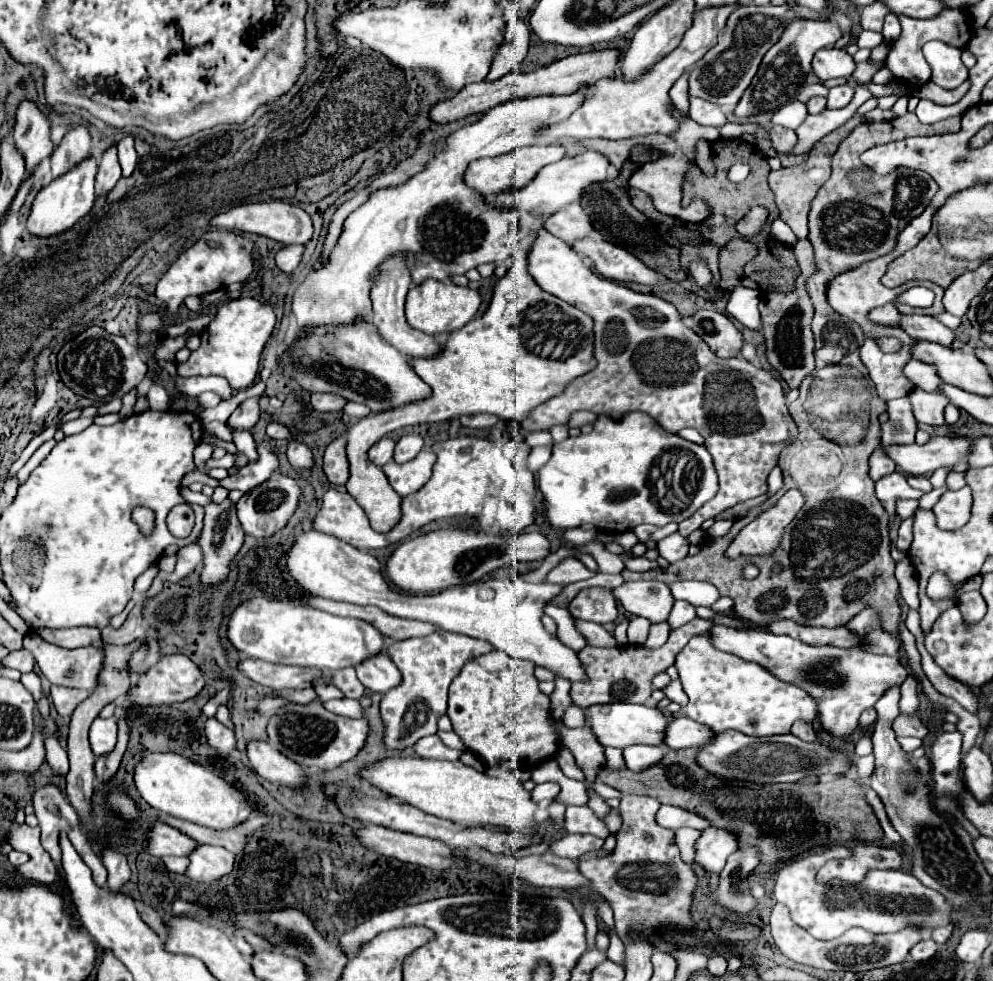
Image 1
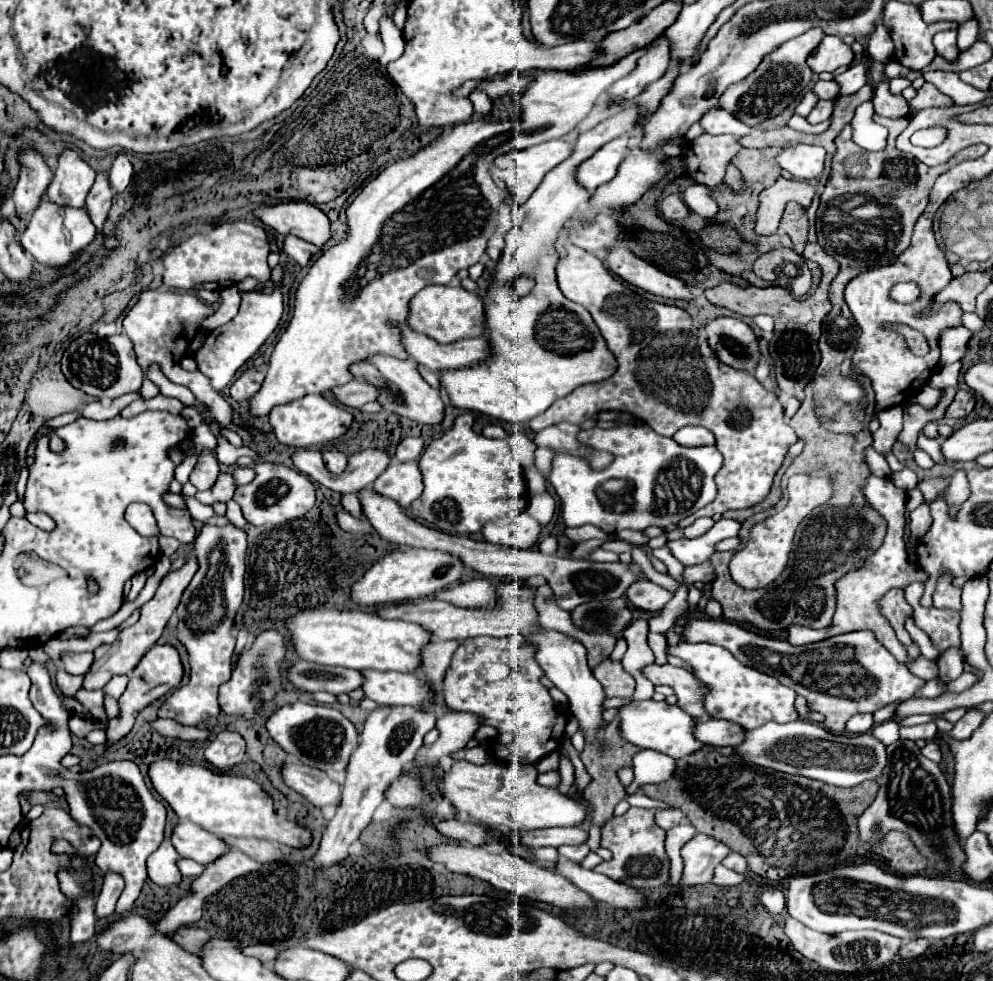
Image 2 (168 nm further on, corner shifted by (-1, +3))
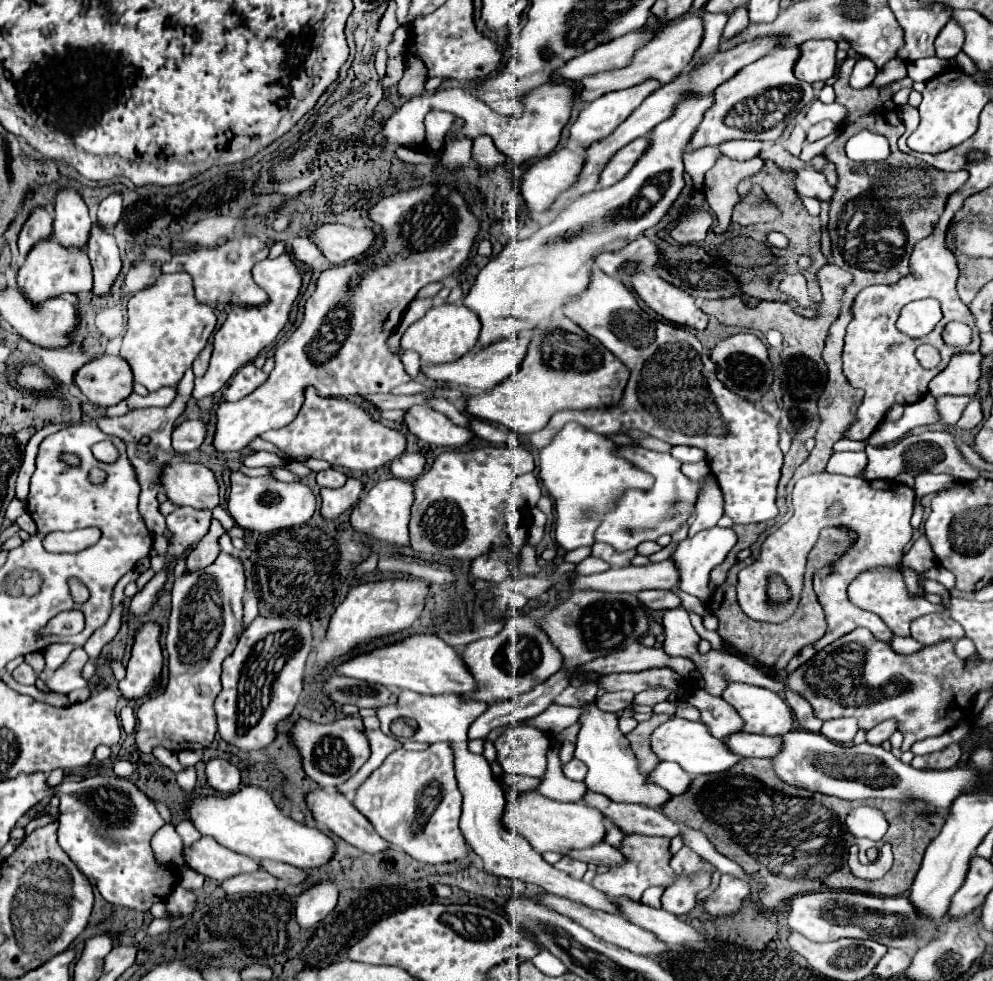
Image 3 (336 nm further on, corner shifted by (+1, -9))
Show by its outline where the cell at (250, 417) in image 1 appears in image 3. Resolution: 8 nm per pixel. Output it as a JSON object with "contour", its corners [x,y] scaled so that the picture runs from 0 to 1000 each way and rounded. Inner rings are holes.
{"contour":[[[249,371],[247,375],[243,375],[237,383],[235,383],[235,387],[233,387],[233,391],[229,393],[229,398],[227,398],[227,408],[243,408],[245,404],[249,404],[249,402],[253,402],[257,396],[261,396],[265,389],[269,387],[269,381],[265,379],[265,377],[261,377],[261,375],[257,375],[255,371]]]}

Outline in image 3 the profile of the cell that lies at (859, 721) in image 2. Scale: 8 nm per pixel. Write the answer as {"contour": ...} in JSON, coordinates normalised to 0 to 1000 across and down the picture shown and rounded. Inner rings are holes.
{"contour":[[[845,732],[845,734],[833,734],[829,736],[827,748],[833,750],[839,756],[845,758],[857,758],[863,748],[863,734],[861,732]]]}

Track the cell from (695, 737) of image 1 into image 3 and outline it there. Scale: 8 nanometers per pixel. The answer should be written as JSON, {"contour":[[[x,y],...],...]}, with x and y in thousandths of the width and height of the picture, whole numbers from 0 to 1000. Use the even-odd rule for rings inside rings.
{"contour":[[[740,746],[730,752],[732,762],[748,773],[776,773],[787,762],[784,750],[764,750],[764,748],[752,748],[752,746]]]}

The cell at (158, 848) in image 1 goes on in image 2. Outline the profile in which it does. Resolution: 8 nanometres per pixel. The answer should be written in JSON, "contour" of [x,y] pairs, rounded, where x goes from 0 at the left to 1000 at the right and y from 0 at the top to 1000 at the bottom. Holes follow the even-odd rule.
{"contour":[[[184,836],[176,842],[172,858],[184,875],[192,875],[200,881],[212,881],[233,866],[233,862],[225,854],[200,844],[194,838]]]}

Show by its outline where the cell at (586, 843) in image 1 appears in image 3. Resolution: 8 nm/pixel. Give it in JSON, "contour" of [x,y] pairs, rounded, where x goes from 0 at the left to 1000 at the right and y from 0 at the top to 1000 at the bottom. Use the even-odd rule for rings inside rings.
{"contour":[[[569,873],[559,881],[559,885],[571,889],[571,891],[577,893],[577,895],[587,895],[587,891],[591,889],[591,881],[589,881],[589,879],[575,877],[575,875],[569,875]]]}

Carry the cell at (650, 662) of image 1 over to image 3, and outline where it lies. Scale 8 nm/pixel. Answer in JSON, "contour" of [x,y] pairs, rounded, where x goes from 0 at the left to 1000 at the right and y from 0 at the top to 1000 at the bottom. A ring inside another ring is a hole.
{"contour":[[[609,705],[605,712],[601,712],[601,720],[609,726],[625,726],[629,720],[633,720],[637,714],[637,705]]]}

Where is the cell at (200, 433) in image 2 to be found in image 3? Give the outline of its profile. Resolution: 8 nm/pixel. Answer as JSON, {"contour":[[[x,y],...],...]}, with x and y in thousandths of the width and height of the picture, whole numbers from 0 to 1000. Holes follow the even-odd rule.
{"contour":[[[233,479],[231,524],[241,538],[261,544],[271,544],[283,538],[295,538],[313,530],[317,522],[317,506],[305,491],[281,491],[273,485],[249,487],[241,479]]]}

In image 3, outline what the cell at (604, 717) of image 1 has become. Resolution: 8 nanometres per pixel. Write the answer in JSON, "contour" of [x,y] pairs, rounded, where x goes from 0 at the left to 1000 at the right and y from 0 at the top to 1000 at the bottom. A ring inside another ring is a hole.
{"contour":[[[676,730],[670,738],[658,744],[656,748],[656,762],[664,775],[682,777],[690,787],[694,789],[718,789],[718,787],[730,787],[736,783],[736,779],[742,779],[746,771],[736,769],[730,762],[730,756],[716,750],[712,740],[708,736],[694,736],[682,730]]]}

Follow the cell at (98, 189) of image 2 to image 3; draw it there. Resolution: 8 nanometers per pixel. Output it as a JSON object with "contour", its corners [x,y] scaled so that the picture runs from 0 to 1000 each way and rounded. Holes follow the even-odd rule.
{"contour":[[[94,226],[92,230],[92,241],[88,245],[88,259],[94,271],[94,300],[104,302],[110,298],[114,292],[120,275],[122,275],[122,265],[120,265],[120,255],[110,236],[104,236],[100,228]]]}

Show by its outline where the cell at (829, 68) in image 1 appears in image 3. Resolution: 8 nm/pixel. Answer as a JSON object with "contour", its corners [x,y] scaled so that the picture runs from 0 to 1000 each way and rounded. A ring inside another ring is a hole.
{"contour":[[[813,41],[807,47],[807,59],[801,65],[801,77],[809,84],[823,84],[835,82],[841,77],[841,51],[843,45],[839,41]]]}

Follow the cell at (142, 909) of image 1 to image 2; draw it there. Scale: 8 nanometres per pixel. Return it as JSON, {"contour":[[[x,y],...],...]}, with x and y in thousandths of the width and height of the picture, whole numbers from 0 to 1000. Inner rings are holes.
{"contour":[[[184,944],[172,956],[182,966],[186,966],[192,972],[198,972],[198,975],[204,975],[204,964],[206,964],[208,958],[212,958],[212,954],[204,946],[198,946],[198,944]]]}

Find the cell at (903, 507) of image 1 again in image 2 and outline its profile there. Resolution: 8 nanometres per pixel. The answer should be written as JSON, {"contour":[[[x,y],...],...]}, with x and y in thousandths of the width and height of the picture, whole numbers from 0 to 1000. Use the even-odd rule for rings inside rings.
{"contour":[[[909,477],[909,479],[905,479],[905,481],[899,481],[899,483],[897,483],[897,489],[901,491],[901,495],[909,497],[911,502],[919,499],[921,493],[925,491],[925,489],[923,489],[923,483],[921,483],[917,477]]]}

